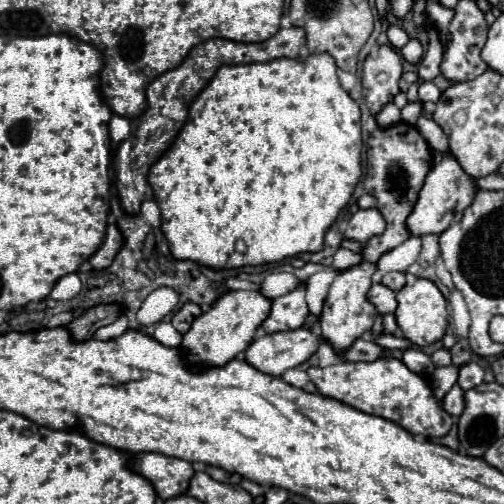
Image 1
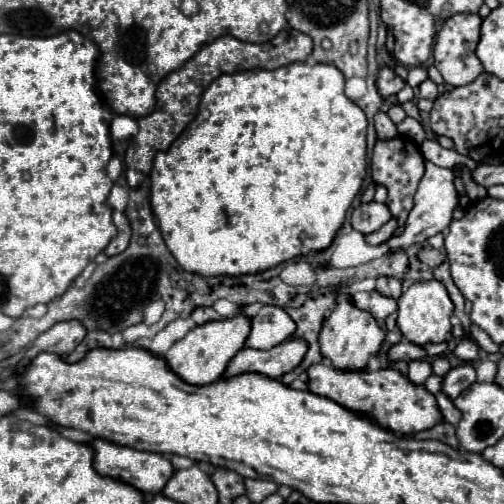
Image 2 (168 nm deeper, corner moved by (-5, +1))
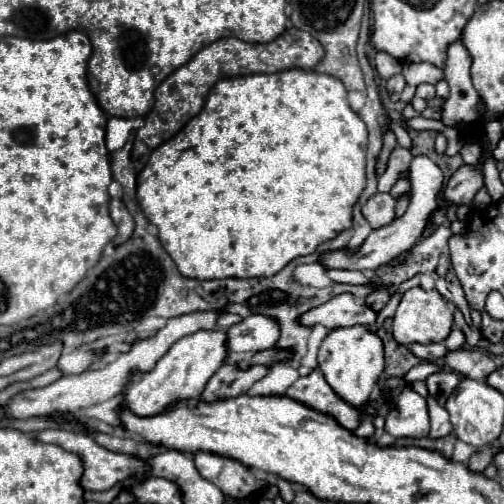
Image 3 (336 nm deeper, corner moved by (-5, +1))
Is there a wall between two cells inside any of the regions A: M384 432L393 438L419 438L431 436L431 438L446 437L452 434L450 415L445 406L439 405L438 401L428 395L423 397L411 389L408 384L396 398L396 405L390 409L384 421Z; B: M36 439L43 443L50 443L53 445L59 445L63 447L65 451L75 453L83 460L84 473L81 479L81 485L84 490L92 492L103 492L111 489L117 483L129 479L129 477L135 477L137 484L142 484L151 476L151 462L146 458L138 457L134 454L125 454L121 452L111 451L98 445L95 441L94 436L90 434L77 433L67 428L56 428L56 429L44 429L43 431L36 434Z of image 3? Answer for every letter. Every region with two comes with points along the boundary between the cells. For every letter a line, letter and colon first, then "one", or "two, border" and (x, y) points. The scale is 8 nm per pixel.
A: two, border (426, 398), (429, 417), (428, 435)
B: one

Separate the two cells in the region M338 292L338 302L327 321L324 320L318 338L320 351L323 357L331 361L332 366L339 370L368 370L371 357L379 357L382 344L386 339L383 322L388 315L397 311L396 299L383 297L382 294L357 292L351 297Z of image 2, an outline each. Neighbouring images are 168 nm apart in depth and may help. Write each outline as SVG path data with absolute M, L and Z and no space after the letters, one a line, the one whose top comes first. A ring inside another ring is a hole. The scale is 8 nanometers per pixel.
M338 292L338 302L327 321L324 320L318 338L320 351L323 357L331 361L332 366L339 370L368 370L371 357L379 357L382 344L386 339L383 325L375 320L367 311L357 309L349 296Z
M373 291L373 293L357 292L350 297L351 303L363 311L367 311L375 317L377 322L383 324L388 315L397 311L398 303L396 299L383 297L382 294Z

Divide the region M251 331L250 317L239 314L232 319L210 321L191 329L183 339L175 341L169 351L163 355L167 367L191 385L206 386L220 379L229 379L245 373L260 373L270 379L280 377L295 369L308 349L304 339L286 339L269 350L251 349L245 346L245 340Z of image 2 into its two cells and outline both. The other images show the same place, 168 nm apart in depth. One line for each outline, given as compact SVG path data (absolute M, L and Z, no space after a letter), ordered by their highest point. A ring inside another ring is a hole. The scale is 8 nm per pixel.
M239 314L232 319L210 321L191 329L183 339L175 341L162 359L183 382L198 386L210 385L219 380L235 354L244 349L245 340L247 340L250 331L250 317L245 314Z
M286 339L269 350L244 349L237 352L229 361L220 379L229 379L245 373L260 373L270 379L280 380L280 377L295 369L308 349L304 339Z

